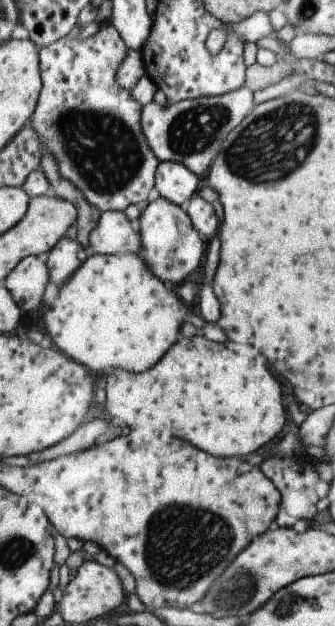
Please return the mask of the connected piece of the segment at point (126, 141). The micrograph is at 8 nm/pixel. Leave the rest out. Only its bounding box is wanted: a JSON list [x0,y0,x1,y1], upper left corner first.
[31,19,160,211]

